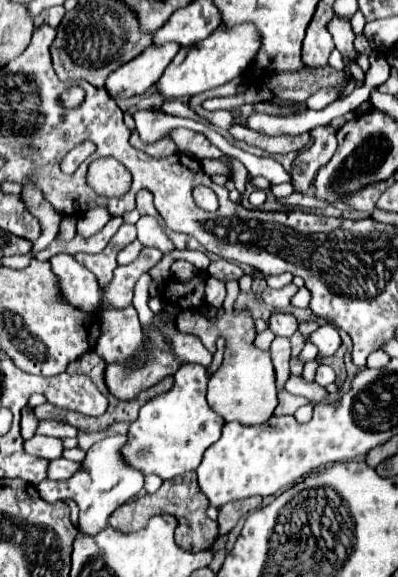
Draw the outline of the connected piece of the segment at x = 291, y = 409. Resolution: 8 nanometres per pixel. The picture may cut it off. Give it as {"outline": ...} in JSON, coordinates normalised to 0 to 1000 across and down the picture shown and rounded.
{"outline":[[[704,678],[698,681],[698,705],[693,705],[693,719],[739,719],[749,705],[779,698],[774,692],[764,688],[744,688],[744,685],[729,685],[724,678]]]}

